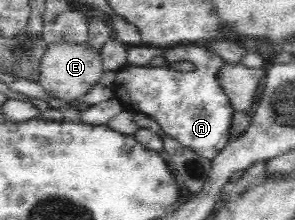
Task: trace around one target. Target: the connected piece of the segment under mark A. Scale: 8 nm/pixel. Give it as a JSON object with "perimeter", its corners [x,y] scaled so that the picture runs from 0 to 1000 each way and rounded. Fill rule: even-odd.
{"perimeter":[[[695,200],[569,218],[556,259],[566,273],[563,305],[434,295],[397,323],[383,436],[403,450],[427,495],[512,527],[559,618],[644,673],[661,705],[712,736],[756,691],[756,673],[780,641],[793,491],[739,359],[742,323],[766,282],[712,218],[698,218]],[[593,282],[647,282],[661,309],[641,327],[586,318],[573,291]]]}

